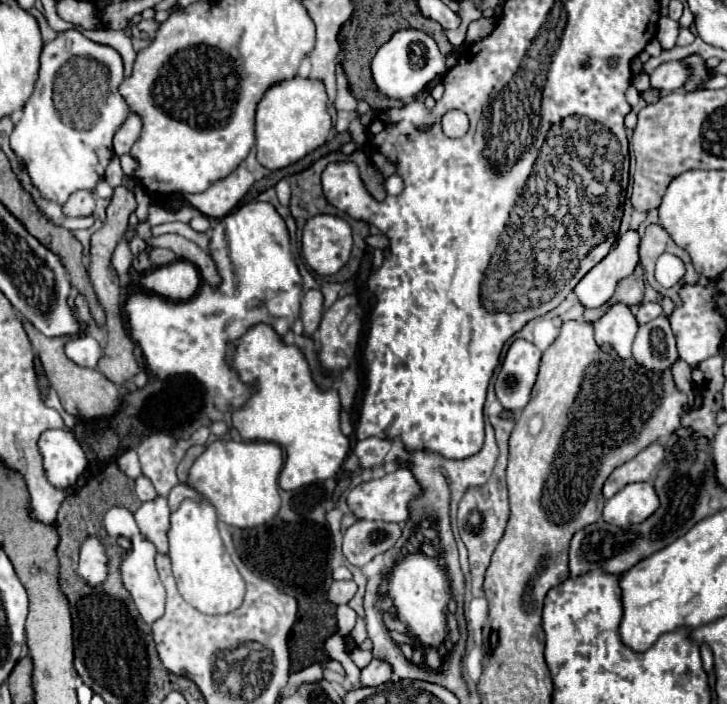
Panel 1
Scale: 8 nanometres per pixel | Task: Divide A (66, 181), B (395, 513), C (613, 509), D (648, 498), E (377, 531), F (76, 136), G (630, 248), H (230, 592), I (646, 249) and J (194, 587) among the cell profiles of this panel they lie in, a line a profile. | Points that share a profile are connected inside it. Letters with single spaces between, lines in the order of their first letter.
A F
B
C D
E
G
H J
I

